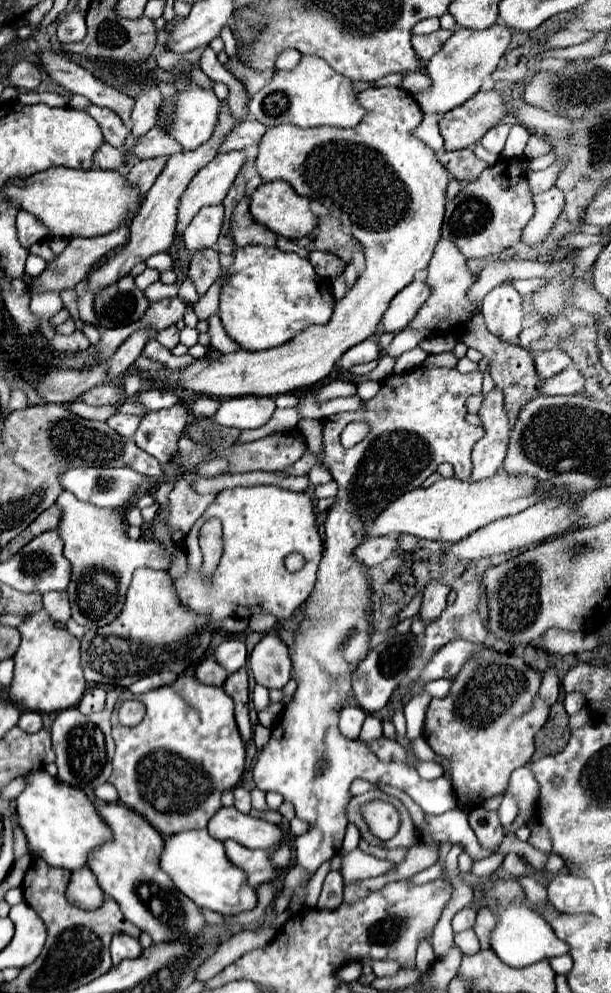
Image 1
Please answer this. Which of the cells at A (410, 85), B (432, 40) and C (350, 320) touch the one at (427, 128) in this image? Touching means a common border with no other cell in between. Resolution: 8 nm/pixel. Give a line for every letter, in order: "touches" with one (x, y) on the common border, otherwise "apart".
A: apart
B: apart
C: touches (422, 139)

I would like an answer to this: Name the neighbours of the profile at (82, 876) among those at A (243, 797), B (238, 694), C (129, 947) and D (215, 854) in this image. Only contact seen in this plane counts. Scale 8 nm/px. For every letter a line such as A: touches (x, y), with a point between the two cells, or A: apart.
A: apart
B: apart
C: apart
D: apart

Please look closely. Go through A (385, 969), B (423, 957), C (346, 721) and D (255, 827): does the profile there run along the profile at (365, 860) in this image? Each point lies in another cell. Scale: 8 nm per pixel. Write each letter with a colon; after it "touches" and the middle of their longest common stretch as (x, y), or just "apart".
A: apart
B: apart
C: apart
D: apart

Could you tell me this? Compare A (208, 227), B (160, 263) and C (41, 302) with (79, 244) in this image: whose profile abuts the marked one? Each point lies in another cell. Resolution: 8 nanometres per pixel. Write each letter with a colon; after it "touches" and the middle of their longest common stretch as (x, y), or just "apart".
A: apart
B: apart
C: touches (45, 290)

